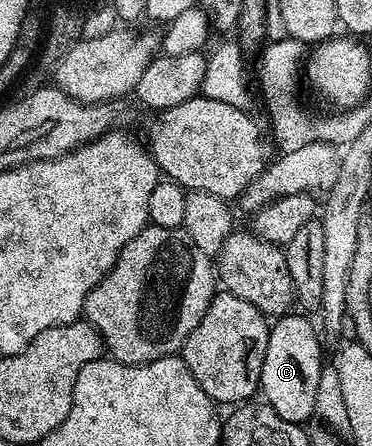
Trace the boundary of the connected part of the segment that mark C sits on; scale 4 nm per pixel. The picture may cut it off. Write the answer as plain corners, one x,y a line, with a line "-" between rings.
286,313
273,320
268,337
268,353
264,353
260,395
273,411
284,417
284,421
302,425
313,412
324,360
316,327
314,332
314,327
305,319
305,314
292,314

